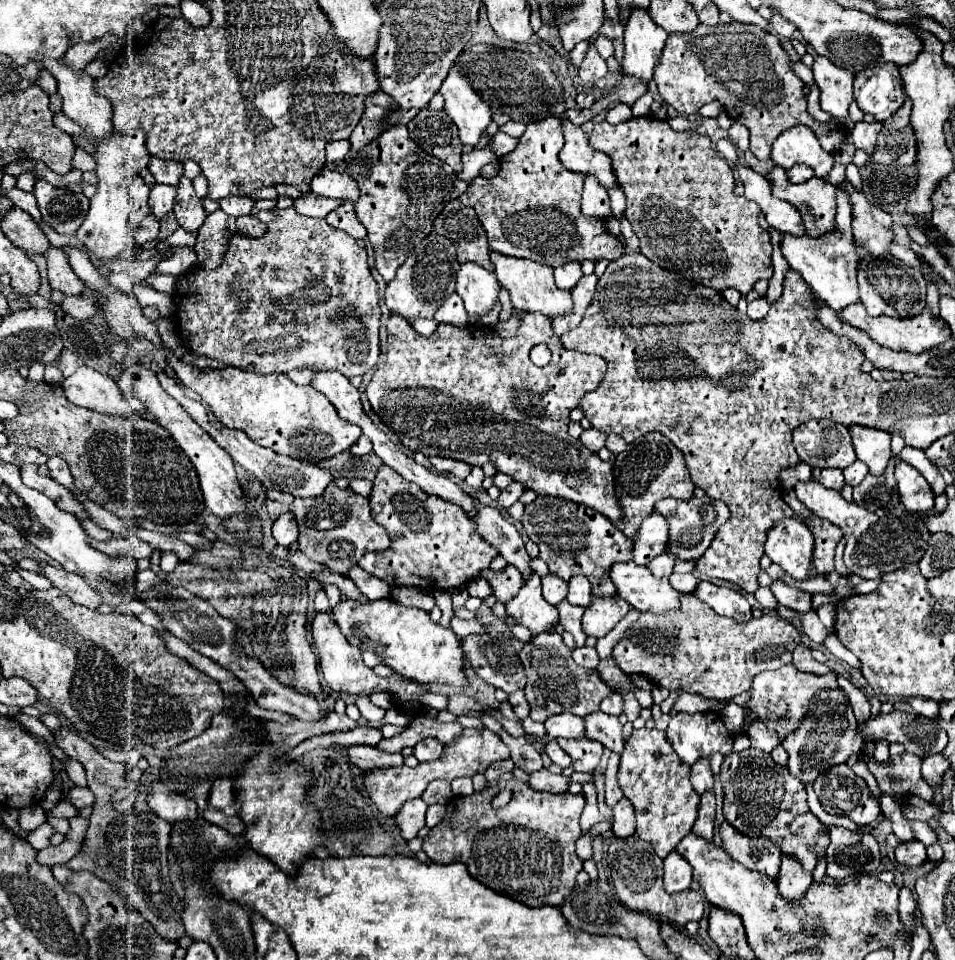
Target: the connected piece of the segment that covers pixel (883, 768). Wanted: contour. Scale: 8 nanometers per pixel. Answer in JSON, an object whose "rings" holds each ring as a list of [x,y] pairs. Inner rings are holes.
{"rings":[[[908,752],[889,757],[887,763],[879,763],[873,757],[865,757],[867,769],[875,775],[881,793],[899,801],[905,801],[909,797],[921,797],[925,801],[933,799],[933,787],[929,787],[921,779],[921,761],[921,757]]]}

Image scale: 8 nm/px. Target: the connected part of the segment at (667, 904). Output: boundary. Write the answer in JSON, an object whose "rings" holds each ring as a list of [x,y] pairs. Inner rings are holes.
{"rings":[[[627,837],[627,839],[615,839],[609,847],[607,863],[611,869],[611,879],[617,891],[617,897],[623,905],[631,907],[639,913],[653,913],[661,915],[675,927],[685,927],[689,921],[699,921],[703,917],[703,895],[699,891],[683,891],[669,895],[663,889],[663,861],[655,855],[649,843],[641,841],[639,837]]]}

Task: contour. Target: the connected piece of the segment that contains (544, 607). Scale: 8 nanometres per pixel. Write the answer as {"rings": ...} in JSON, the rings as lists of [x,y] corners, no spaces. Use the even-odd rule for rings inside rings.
{"rings":[[[533,575],[523,583],[521,591],[507,603],[507,613],[531,631],[531,639],[539,633],[553,633],[559,625],[559,613],[541,595],[541,579]]]}

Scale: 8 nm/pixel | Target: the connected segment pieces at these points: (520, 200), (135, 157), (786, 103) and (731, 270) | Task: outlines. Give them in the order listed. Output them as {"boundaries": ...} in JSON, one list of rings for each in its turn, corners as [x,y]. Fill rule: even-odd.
{"boundaries":[[[[547,117],[527,125],[517,147],[501,157],[499,173],[493,179],[477,177],[459,201],[473,207],[489,239],[491,251],[509,257],[523,257],[559,267],[567,261],[615,261],[625,247],[613,237],[601,219],[583,217],[581,191],[583,175],[567,171],[559,161],[563,127],[559,117]]],[[[141,129],[131,131],[131,135],[121,135],[119,131],[115,131],[111,139],[99,141],[97,153],[93,157],[97,161],[95,175],[99,179],[99,185],[97,185],[95,197],[91,199],[87,217],[77,231],[77,237],[83,241],[89,253],[95,255],[99,261],[117,259],[133,245],[131,229],[127,223],[127,217],[131,213],[131,205],[127,197],[129,197],[129,179],[137,175],[149,163],[149,151],[145,147],[145,133]]],[[[731,21],[715,27],[699,25],[693,33],[669,35],[653,81],[665,103],[675,107],[681,115],[697,115],[697,111],[713,99],[723,103],[727,115],[749,129],[749,149],[761,161],[769,159],[775,137],[799,123],[813,129],[821,147],[829,153],[837,153],[847,137],[847,129],[839,121],[831,119],[819,123],[807,113],[805,87],[791,71],[789,53],[773,33],[761,27]]],[[[637,117],[617,125],[609,125],[607,121],[595,123],[589,145],[611,157],[613,171],[627,197],[625,217],[639,237],[641,253],[647,259],[717,291],[733,287],[739,293],[749,293],[757,279],[771,279],[773,247],[769,233],[759,225],[759,205],[733,193],[733,171],[727,161],[717,155],[707,135],[679,133],[673,131],[667,121]]]]}

